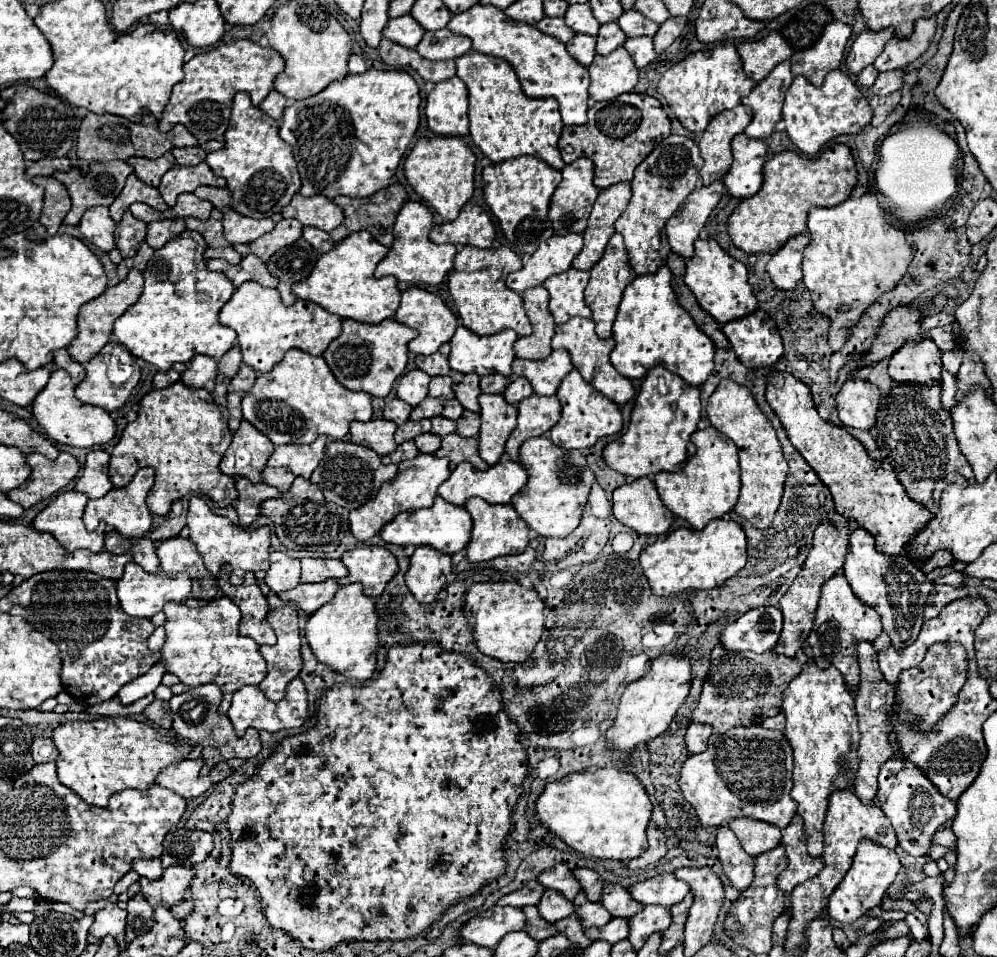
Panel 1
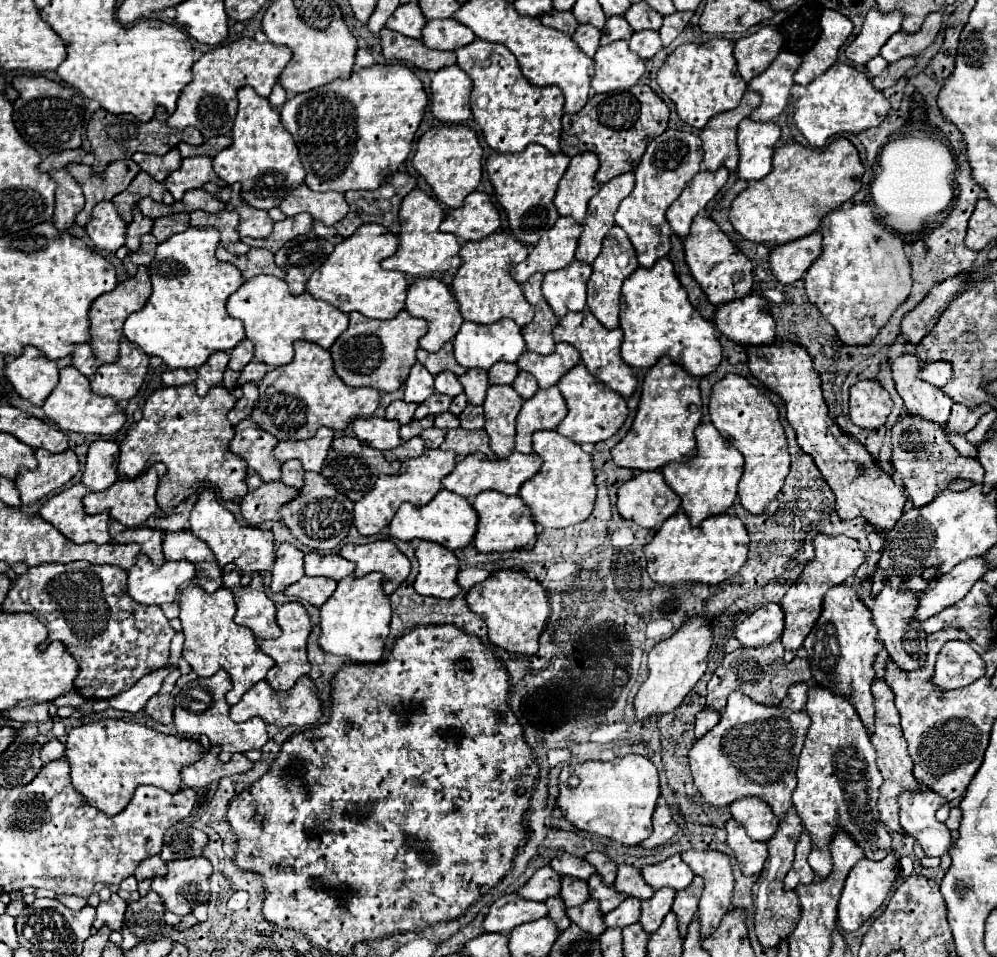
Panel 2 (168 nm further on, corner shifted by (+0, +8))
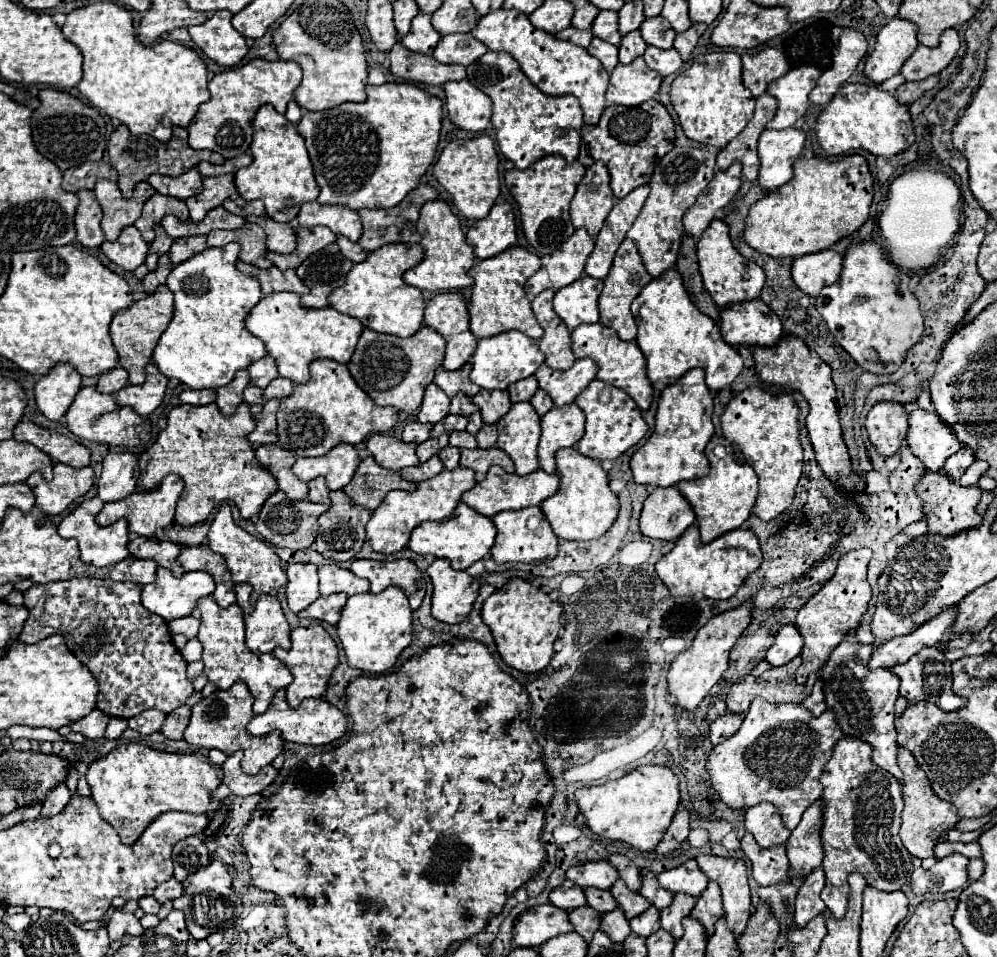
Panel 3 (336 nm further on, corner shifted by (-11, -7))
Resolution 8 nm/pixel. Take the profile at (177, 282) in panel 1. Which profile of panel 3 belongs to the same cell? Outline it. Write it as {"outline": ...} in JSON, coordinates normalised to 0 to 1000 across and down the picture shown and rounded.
{"outline":[[[238,253],[222,259],[208,259],[190,270],[186,276],[178,276],[168,290],[168,299],[176,307],[176,330],[155,362],[153,378],[168,395],[178,395],[194,408],[216,408],[228,403],[238,387],[244,387],[252,378],[268,372],[266,359],[246,343],[248,328],[262,313],[262,297],[258,290],[238,282],[236,276],[240,272],[240,261]]]}

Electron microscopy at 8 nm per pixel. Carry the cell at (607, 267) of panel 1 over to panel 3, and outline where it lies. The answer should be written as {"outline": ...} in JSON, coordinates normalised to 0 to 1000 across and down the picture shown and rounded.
{"outline":[[[627,249],[627,253],[621,257],[621,263],[617,265],[617,272],[615,272],[615,278],[609,286],[609,290],[605,293],[607,299],[603,303],[603,309],[601,309],[601,326],[603,326],[603,339],[615,343],[623,355],[637,355],[637,349],[639,349],[639,341],[637,341],[637,334],[635,334],[635,328],[631,324],[635,311],[643,305],[643,301],[653,295],[653,288],[649,286],[645,274],[643,274],[643,268],[639,263],[639,257],[635,257],[635,253],[631,249]]]}

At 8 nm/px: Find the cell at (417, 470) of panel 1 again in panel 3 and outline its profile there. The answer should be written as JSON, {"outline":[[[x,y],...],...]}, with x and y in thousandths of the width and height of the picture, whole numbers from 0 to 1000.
{"outline":[[[458,489],[458,491],[444,491],[442,495],[422,504],[416,514],[404,514],[404,512],[392,512],[382,529],[374,535],[372,543],[368,545],[368,562],[376,577],[382,579],[396,579],[404,575],[410,566],[410,560],[414,552],[418,552],[422,545],[428,543],[446,543],[454,537],[458,531],[462,516],[472,512],[476,508],[476,493],[470,489]]]}

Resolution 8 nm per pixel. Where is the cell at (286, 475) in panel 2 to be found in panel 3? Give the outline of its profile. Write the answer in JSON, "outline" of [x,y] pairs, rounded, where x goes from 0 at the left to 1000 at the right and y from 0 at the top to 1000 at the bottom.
{"outline":[[[316,499],[316,502],[312,502],[310,504],[310,518],[308,518],[308,522],[312,522],[312,525],[320,525],[320,527],[332,527],[332,522],[330,522],[330,510],[328,510],[328,506],[326,506],[326,499]]]}

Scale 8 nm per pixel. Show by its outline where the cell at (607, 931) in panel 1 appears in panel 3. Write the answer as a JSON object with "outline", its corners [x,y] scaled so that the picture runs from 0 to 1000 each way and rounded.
{"outline":[[[651,947],[645,955],[641,955],[639,959],[633,961],[633,972],[637,976],[641,976],[641,978],[647,978],[647,980],[657,976],[661,970],[663,970],[663,966],[661,966],[661,951],[655,949],[655,947]]]}

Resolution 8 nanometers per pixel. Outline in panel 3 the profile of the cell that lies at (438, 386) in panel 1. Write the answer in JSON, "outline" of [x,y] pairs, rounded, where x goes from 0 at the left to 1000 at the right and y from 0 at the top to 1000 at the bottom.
{"outline":[[[458,412],[454,418],[452,418],[452,431],[454,433],[464,433],[464,435],[472,435],[474,431],[478,431],[480,426],[472,420],[470,414],[466,412]]]}

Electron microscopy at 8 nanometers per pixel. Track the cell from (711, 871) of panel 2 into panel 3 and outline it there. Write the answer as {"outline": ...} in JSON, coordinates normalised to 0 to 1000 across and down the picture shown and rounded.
{"outline":[[[701,892],[697,899],[701,907],[711,915],[711,920],[717,920],[723,926],[729,968],[739,978],[743,978],[755,955],[747,901],[741,897],[723,897],[711,892]]]}

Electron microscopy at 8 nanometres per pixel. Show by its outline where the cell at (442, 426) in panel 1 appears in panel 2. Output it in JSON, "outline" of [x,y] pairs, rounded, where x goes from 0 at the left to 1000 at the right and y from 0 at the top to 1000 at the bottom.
{"outline":[[[445,429],[445,432],[437,434],[435,444],[437,444],[437,446],[441,446],[441,448],[451,448],[451,446],[459,446],[459,444],[461,444],[461,440],[459,440],[459,436],[457,436],[455,432]]]}

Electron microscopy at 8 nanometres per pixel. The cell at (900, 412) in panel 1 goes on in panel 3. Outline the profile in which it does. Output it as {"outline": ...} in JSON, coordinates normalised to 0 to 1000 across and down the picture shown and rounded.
{"outline":[[[928,493],[926,502],[920,506],[920,516],[928,525],[928,541],[932,545],[932,556],[942,560],[958,560],[960,556],[968,556],[980,548],[984,548],[984,539],[978,535],[982,527],[984,512],[982,508],[966,510],[962,504],[956,504],[948,497],[948,493]]]}

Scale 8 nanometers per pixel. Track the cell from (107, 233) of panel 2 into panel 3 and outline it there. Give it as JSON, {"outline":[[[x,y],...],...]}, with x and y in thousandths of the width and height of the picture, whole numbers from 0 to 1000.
{"outline":[[[129,236],[123,240],[119,251],[103,253],[101,261],[117,278],[121,278],[125,282],[135,282],[137,278],[141,278],[145,274],[149,255],[143,251],[141,242],[135,236]]]}

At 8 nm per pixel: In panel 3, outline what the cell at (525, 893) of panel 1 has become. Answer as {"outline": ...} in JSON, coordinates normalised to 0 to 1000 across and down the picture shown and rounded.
{"outline":[[[567,920],[561,928],[557,928],[551,934],[551,940],[553,940],[553,945],[557,945],[563,951],[577,951],[577,949],[583,949],[589,945],[583,926],[575,924],[573,920]]]}

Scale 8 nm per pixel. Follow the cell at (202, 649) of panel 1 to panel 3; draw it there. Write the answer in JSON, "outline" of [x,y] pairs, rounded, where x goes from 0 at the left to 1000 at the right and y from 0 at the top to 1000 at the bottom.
{"outline":[[[212,623],[200,627],[202,637],[202,658],[200,669],[204,673],[204,692],[206,692],[206,706],[218,715],[220,721],[228,721],[234,713],[242,711],[250,717],[254,725],[254,744],[264,746],[272,736],[278,721],[288,719],[294,713],[294,704],[282,696],[274,683],[256,683],[246,673],[246,652],[244,652],[244,637],[234,631],[230,635],[222,635]]]}

